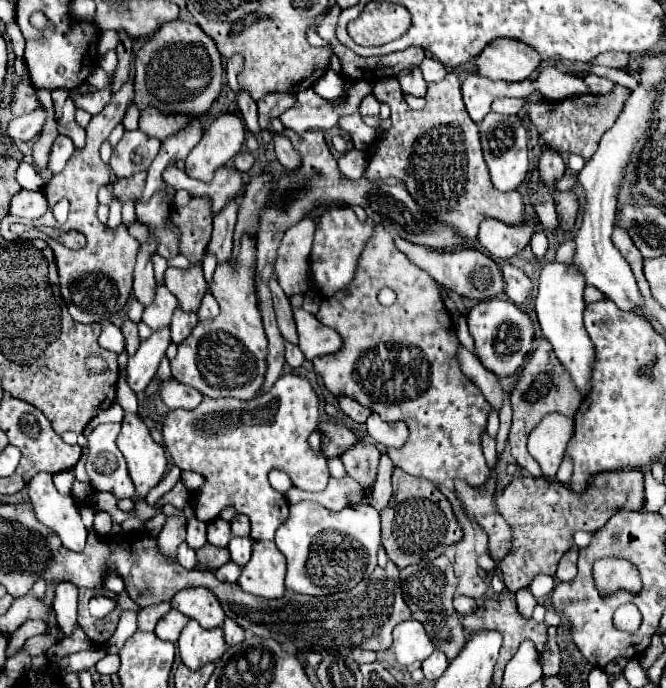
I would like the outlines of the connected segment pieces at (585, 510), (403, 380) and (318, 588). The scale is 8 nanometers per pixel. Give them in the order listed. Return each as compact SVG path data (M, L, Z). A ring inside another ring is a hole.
M636 468L602 472L590 480L586 492L582 494L574 494L570 486L556 480L550 482L532 476L514 478L502 494L496 496L498 512L512 526L512 550L498 562L506 588L516 592L528 586L538 574L554 576L560 558L574 545L574 532L596 532L602 528L614 512L624 508L628 490L640 486L642 478L642 472Z
M382 226L374 228L370 242L360 256L354 282L346 290L324 298L316 318L320 322L334 322L334 330L342 336L342 348L338 352L312 360L314 372L322 378L326 390L334 396L354 398L362 406L380 414L386 422L402 420L408 424L408 442L388 450L394 466L434 484L460 478L470 486L482 486L490 478L492 472L482 454L480 434L486 430L486 418L492 408L478 386L470 382L458 366L458 338L452 328L452 316L438 294L438 284L394 246L388 230ZM384 286L396 292L396 304L382 306L378 302L378 290Z
M298 502L290 506L290 514L284 524L276 530L276 546L286 556L288 572L286 572L286 588L298 594L324 596L336 594L354 588L360 580L368 578L376 568L376 552L380 548L380 514L364 504L364 506L346 506L342 512L332 512L320 506L318 502Z

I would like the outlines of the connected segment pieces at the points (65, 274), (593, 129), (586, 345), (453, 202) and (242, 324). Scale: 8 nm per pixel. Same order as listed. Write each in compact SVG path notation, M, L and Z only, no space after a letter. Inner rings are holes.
M126 82L120 88L120 92L116 92L112 96L112 102L100 114L92 116L90 124L86 126L84 148L76 148L74 154L70 156L64 172L56 174L42 190L50 208L40 220L36 220L36 224L60 228L60 230L78 230L88 240L82 250L56 254L62 300L68 306L70 316L80 324L94 324L94 322L100 324L100 322L108 320L110 316L118 314L126 306L130 292L132 292L130 286L132 286L132 278L134 278L134 258L138 254L140 244L128 234L126 226L118 226L112 230L96 218L98 190L102 186L110 184L110 168L100 158L100 144L110 136L114 126L122 122L124 112L128 108L128 104L132 102L132 98L134 98L134 86L132 86L132 82ZM62 198L66 198L70 202L70 214L64 224L58 224L52 216L52 206Z
M616 86L610 94L594 96L574 96L564 102L558 102L554 106L540 102L530 104L530 118L538 130L538 134L548 142L548 146L556 152L574 152L580 154L584 160L590 160L592 154L598 148L598 142L606 130L616 122L618 114L624 108L626 98L630 96L630 90L626 86Z
M556 260L548 262L538 280L538 296L536 296L536 314L540 328L546 336L546 340L552 344L558 360L564 364L564 368L572 374L572 380L576 388L582 394L588 394L590 390L590 374L594 364L594 346L584 330L582 324L582 292L584 292L584 278L580 270L574 264L560 264Z
M448 74L442 82L428 84L426 94L426 108L424 110L410 110L396 78L384 78L378 80L374 86L374 96L378 102L384 102L392 110L392 128L384 132L380 142L376 144L374 152L370 154L368 168L364 176L368 180L384 180L384 178L400 178L406 186L412 198L430 214L436 216L438 222L452 224L470 244L476 240L478 226L484 218L496 218L500 222L506 222L508 226L518 226L524 222L524 200L518 192L500 192L492 186L490 174L486 170L486 162L482 158L482 146L478 136L478 126L468 118L462 92L460 92L460 80L456 74Z
M242 238L240 254L236 264L220 264L212 278L212 294L220 304L220 314L214 320L200 322L192 334L178 346L176 358L170 362L172 378L178 382L200 390L200 394L210 398L240 398L250 400L262 390L266 376L266 334L260 322L260 310L256 302L254 288L254 262L256 262L256 242ZM220 332L234 336L236 340L220 338Z

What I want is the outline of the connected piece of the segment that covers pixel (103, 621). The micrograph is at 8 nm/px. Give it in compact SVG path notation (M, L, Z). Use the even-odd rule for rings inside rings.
M80 589L80 598L78 598L78 624L80 624L80 628L86 632L86 636L90 636L92 642L108 642L108 638L110 638L110 636L114 634L114 630L116 630L120 612L122 612L124 608L138 610L138 606L136 606L126 594L122 594L122 596L120 596L120 602L116 604L116 608L114 608L108 616L104 616L104 618L94 618L94 616L90 616L90 612L88 612L88 602L90 602L90 598L94 598L94 596L98 596L98 594L106 594L106 590Z

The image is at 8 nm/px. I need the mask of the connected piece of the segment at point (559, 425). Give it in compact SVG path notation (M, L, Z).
M548 414L532 430L528 438L528 452L540 464L544 478L554 478L562 462L568 440L574 434L574 420L562 414Z

